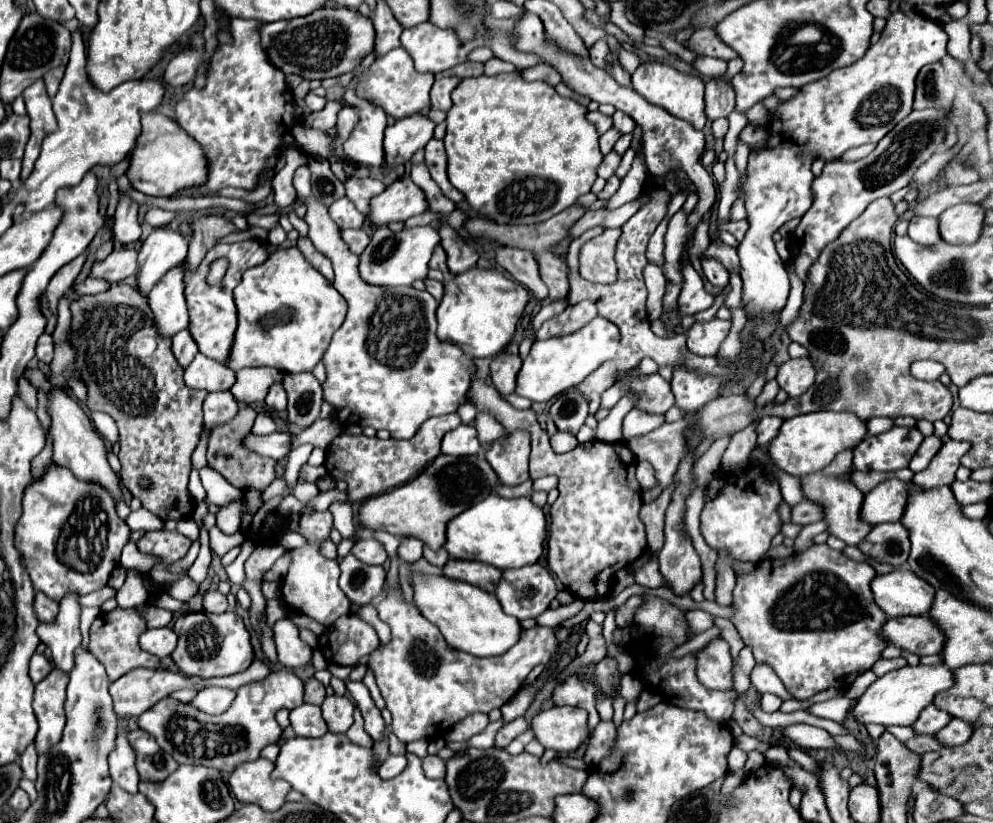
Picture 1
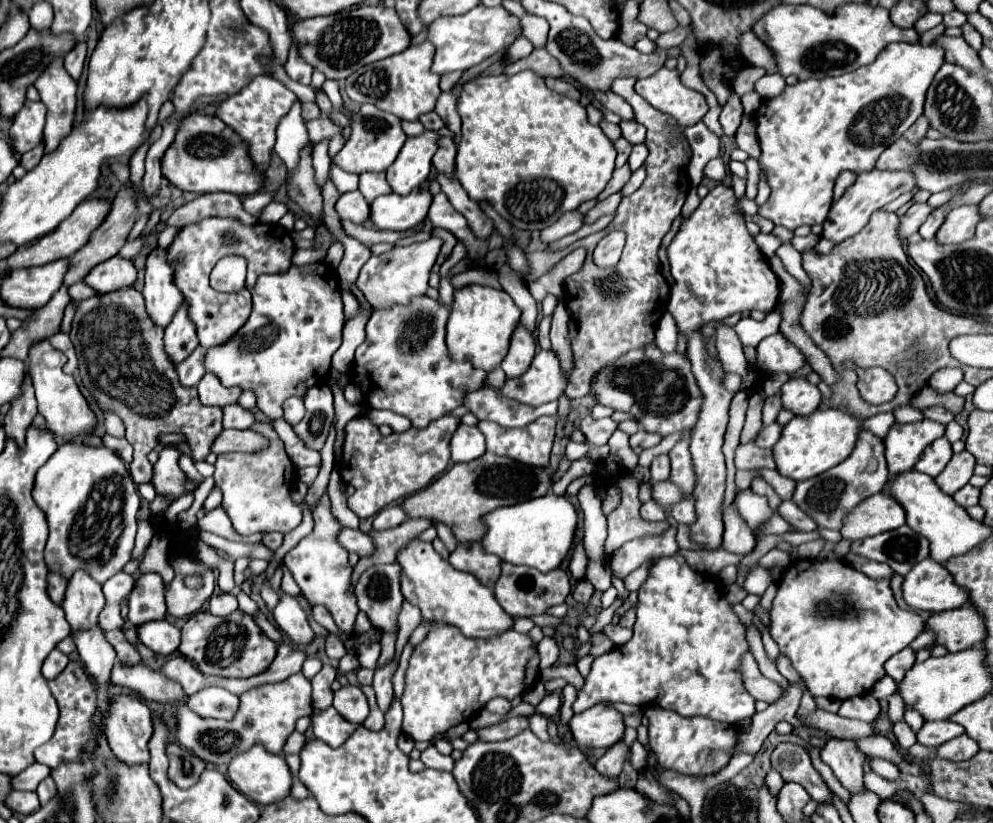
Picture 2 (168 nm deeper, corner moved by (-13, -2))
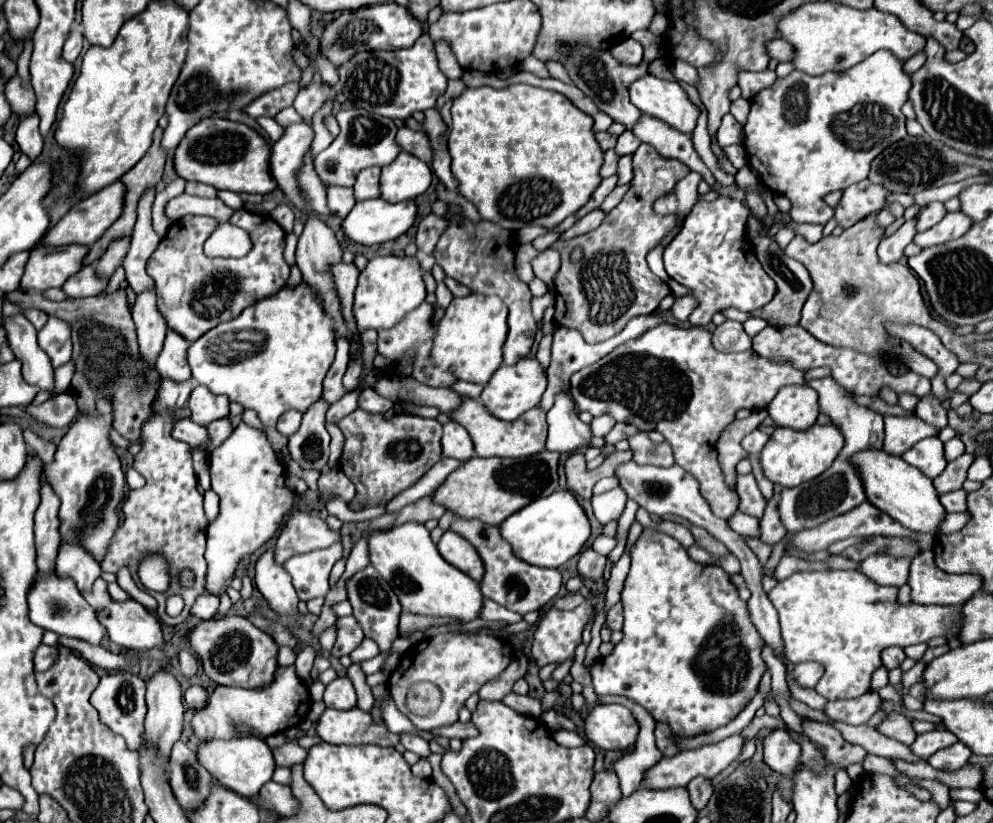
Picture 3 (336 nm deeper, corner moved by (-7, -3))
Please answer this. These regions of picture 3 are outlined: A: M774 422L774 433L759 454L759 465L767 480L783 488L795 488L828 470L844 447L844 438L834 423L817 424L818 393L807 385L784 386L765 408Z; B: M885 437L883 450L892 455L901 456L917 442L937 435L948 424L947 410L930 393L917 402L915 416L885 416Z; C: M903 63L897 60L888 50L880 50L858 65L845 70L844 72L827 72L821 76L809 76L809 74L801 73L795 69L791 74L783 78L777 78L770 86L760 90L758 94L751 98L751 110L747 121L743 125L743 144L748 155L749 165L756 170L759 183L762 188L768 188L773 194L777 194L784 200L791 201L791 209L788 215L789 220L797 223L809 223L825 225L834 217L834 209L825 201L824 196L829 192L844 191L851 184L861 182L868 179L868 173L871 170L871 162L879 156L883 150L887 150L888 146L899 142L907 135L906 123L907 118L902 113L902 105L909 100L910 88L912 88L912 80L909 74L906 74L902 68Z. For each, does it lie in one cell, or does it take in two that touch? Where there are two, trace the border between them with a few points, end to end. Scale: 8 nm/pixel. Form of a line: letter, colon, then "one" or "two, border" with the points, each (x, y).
A: two, border (816, 423), (803, 430), (783, 426), (775, 428)
B: two, border (914, 416), (920, 417), (932, 425), (937, 432)
C: one

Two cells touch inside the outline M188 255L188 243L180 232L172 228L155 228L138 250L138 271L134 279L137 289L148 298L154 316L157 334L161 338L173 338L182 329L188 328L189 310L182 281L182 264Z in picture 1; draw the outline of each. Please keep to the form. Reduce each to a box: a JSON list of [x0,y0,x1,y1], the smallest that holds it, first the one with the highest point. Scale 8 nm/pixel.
[[134,227,188,298],[148,266,189,338]]

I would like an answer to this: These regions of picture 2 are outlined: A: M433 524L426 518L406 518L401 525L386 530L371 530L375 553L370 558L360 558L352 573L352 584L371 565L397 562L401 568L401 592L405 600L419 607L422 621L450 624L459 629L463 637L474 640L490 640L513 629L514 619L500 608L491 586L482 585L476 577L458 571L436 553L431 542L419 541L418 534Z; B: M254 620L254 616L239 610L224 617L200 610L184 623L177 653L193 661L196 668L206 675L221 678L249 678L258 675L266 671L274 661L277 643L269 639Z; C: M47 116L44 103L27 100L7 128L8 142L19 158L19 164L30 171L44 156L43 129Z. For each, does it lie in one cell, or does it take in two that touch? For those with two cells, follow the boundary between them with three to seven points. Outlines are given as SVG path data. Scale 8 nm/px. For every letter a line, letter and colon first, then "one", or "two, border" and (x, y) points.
A: two, border (415, 538), (397, 555), (396, 561)
B: one
C: two, border (42, 142), (23, 152), (18, 157)

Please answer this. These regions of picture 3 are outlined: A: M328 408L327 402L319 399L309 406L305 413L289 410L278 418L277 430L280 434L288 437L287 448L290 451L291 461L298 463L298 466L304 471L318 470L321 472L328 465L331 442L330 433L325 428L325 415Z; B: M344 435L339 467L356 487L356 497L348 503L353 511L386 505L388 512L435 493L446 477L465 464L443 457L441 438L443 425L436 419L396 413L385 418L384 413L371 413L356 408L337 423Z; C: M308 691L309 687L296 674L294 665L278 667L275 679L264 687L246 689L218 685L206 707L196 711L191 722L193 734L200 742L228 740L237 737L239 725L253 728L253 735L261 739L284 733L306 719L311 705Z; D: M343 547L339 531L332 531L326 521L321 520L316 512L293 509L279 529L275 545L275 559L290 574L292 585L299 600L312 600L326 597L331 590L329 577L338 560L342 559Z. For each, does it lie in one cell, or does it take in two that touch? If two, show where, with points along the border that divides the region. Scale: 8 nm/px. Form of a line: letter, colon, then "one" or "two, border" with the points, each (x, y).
A: two, border (303, 413), (299, 427), (288, 437)
B: two, border (442, 456), (422, 477), (406, 489), (400, 491), (386, 503)
C: one
D: two, border (340, 542), (336, 541), (326, 547), (297, 553), (289, 557), (283, 564)

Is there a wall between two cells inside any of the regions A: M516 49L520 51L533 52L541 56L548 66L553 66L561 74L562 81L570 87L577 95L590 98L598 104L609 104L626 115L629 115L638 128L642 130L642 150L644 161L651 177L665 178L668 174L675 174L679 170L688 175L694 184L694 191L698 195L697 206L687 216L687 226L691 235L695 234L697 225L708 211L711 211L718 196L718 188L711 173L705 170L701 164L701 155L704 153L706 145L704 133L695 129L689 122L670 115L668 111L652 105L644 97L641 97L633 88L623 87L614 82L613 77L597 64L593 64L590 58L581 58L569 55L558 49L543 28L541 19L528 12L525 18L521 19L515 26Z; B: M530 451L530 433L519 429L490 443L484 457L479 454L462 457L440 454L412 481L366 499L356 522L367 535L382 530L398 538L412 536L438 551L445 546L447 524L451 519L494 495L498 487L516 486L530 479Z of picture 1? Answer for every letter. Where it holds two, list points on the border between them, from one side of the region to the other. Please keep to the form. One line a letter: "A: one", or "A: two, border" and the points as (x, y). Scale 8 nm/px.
A: one
B: two, border (484, 456), (493, 470), (502, 484)

